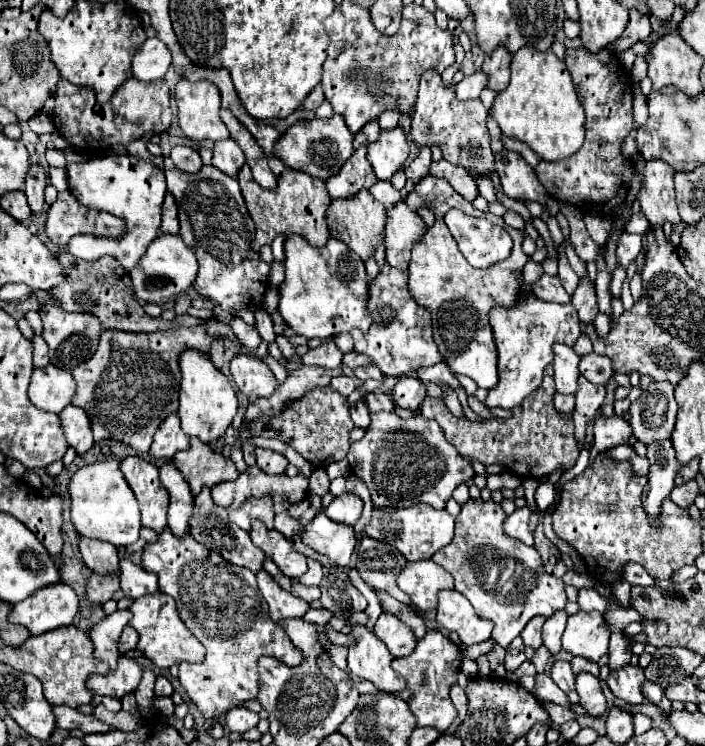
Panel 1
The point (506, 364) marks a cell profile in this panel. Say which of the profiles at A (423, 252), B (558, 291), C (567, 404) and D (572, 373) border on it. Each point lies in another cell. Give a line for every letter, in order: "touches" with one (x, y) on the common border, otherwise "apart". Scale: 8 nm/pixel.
A: touches (495, 341)
B: touches (548, 301)
C: apart
D: touches (553, 349)

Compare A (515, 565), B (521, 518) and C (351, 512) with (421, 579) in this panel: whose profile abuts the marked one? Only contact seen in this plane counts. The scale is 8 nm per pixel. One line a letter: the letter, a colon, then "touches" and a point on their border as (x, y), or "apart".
A: touches (445, 570)
B: apart
C: apart

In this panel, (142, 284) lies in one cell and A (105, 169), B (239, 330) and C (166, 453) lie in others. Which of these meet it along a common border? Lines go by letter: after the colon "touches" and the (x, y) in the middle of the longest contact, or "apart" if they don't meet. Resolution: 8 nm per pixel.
A: touches (146, 250)
B: apart
C: apart

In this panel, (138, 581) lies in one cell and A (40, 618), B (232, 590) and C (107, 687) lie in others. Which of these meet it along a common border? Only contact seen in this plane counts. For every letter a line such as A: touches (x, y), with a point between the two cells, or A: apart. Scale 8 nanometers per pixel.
A: apart
B: touches (152, 573)
C: apart

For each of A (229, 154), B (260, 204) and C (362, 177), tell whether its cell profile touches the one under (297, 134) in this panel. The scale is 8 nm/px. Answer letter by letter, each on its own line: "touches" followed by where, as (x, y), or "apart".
A: apart
B: touches (298, 170)
C: touches (342, 166)

